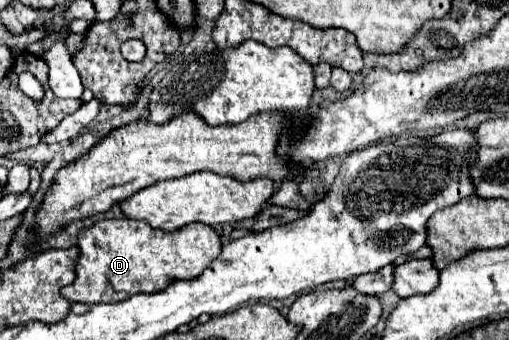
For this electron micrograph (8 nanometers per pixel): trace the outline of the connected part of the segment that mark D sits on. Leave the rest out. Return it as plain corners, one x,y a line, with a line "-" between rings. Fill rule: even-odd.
104,218
80,230
76,280
62,288
60,294
70,302
106,304
140,292
160,292
174,280
198,278
218,256
220,248
220,234
206,224
190,224
174,232
164,232
140,220

